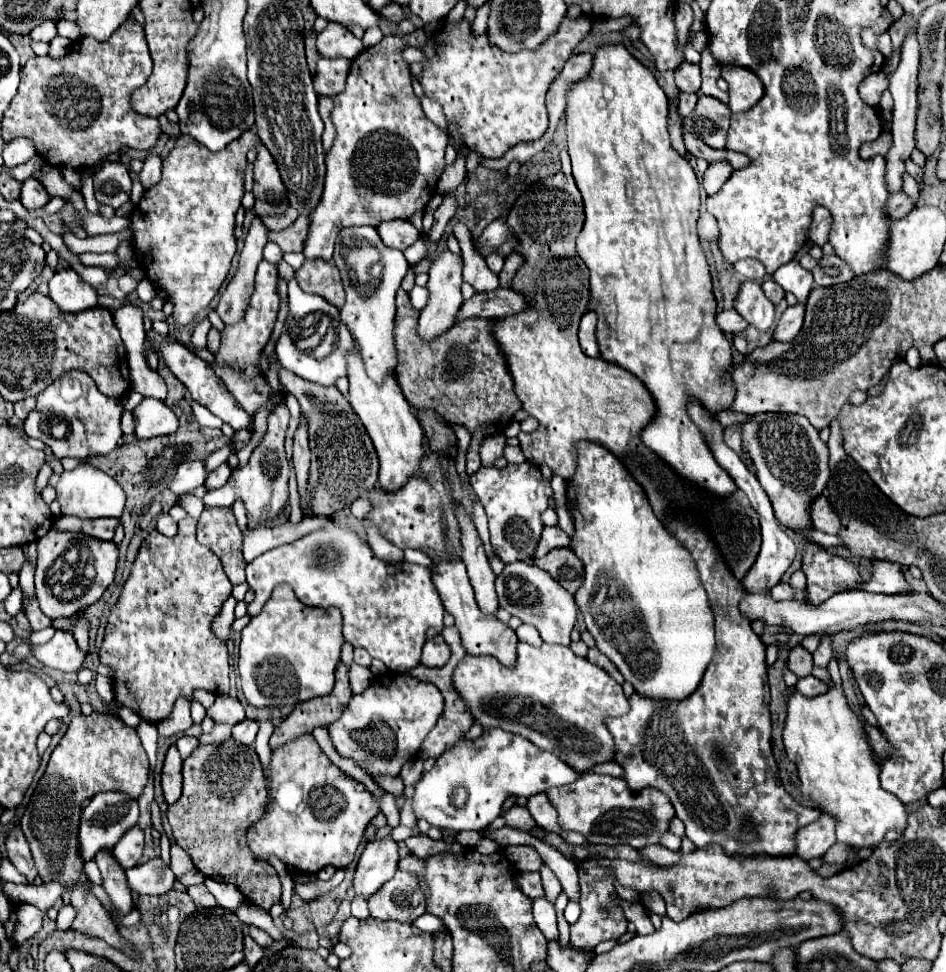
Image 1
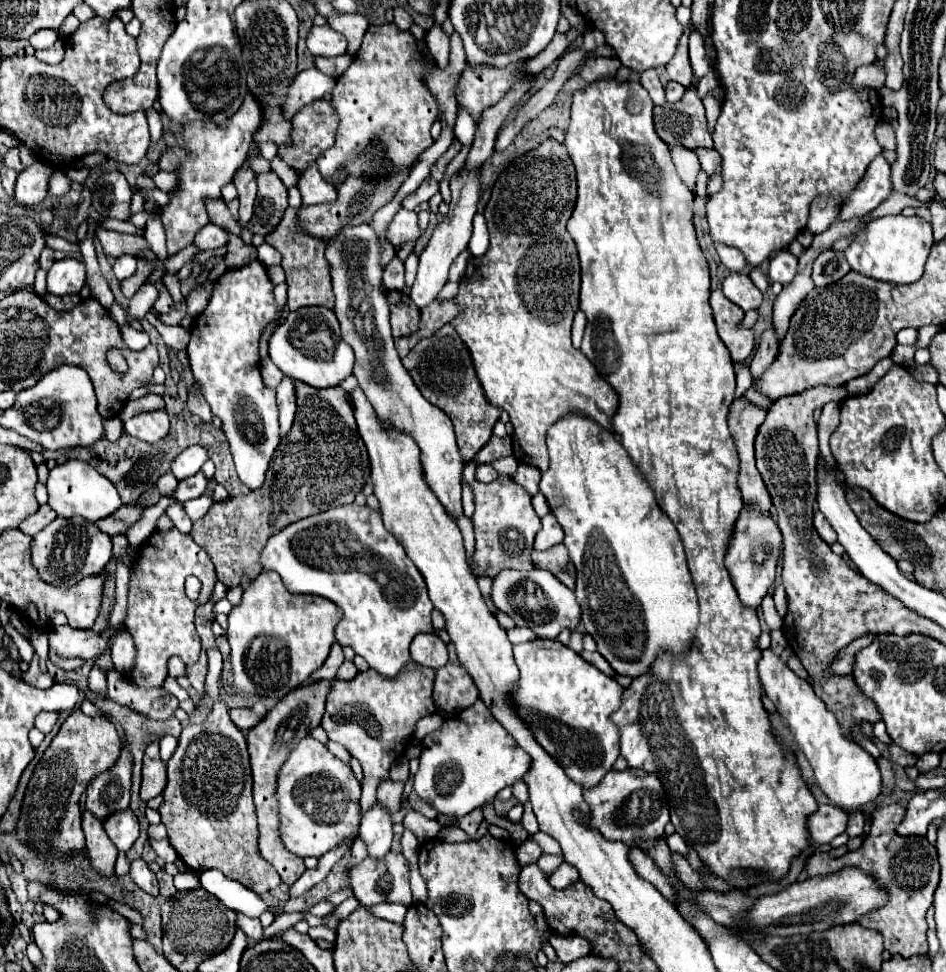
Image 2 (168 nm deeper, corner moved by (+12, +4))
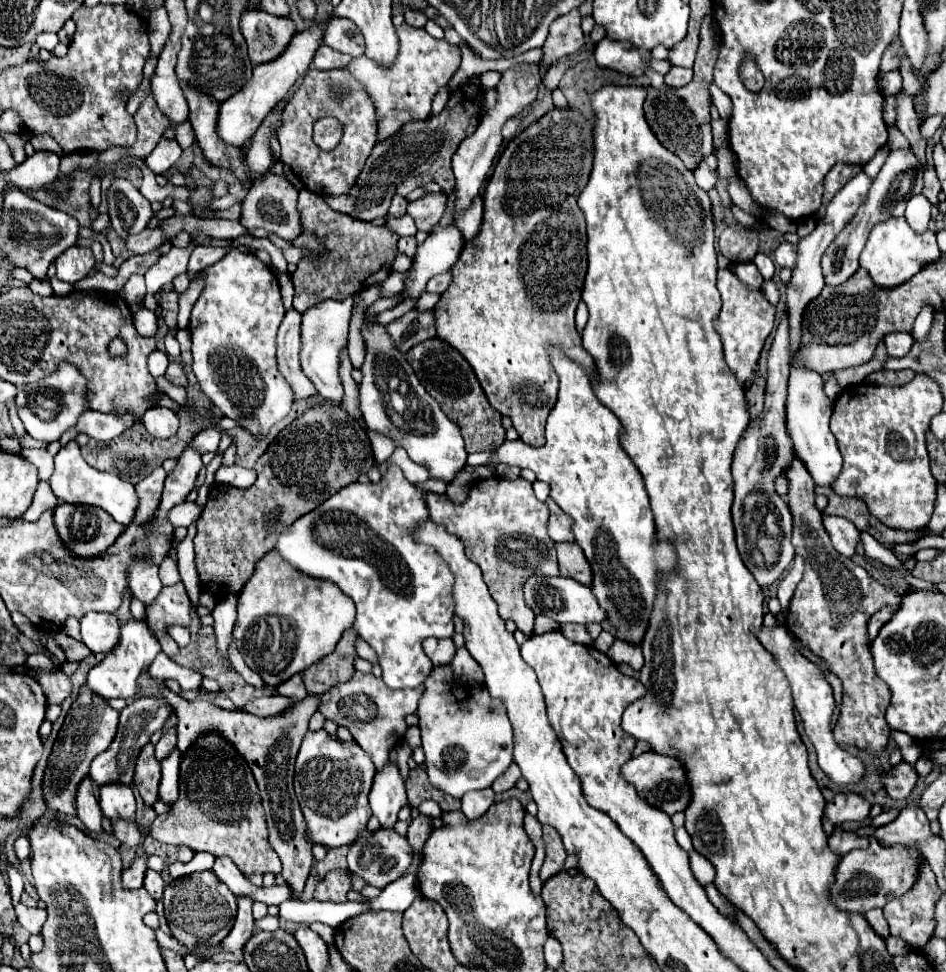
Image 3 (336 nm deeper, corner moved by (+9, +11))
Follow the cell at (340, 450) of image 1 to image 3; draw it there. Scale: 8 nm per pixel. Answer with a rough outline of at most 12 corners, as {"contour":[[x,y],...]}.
{"contour":[[340,405],[306,411],[248,489],[214,483],[196,571],[238,595],[282,529],[374,465]]}

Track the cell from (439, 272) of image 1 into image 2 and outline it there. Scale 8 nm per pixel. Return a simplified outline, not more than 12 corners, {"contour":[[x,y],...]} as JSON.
{"contour":[[477,170],[451,178],[449,214],[419,256],[411,300],[423,310],[469,244]]}

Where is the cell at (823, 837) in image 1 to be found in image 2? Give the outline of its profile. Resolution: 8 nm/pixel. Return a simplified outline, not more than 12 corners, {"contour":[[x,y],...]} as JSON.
{"contour":[[821,804],[807,818],[809,842],[829,844],[843,834],[847,812]]}

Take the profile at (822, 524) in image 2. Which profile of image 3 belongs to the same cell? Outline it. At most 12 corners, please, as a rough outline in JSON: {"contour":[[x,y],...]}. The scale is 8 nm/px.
{"contour":[[824,517],[834,549],[852,559],[860,531],[844,517]]}

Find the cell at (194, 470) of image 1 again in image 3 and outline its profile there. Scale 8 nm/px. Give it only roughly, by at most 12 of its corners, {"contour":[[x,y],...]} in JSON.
{"contour":[[204,429],[192,439],[200,453],[216,453],[220,433]]}

